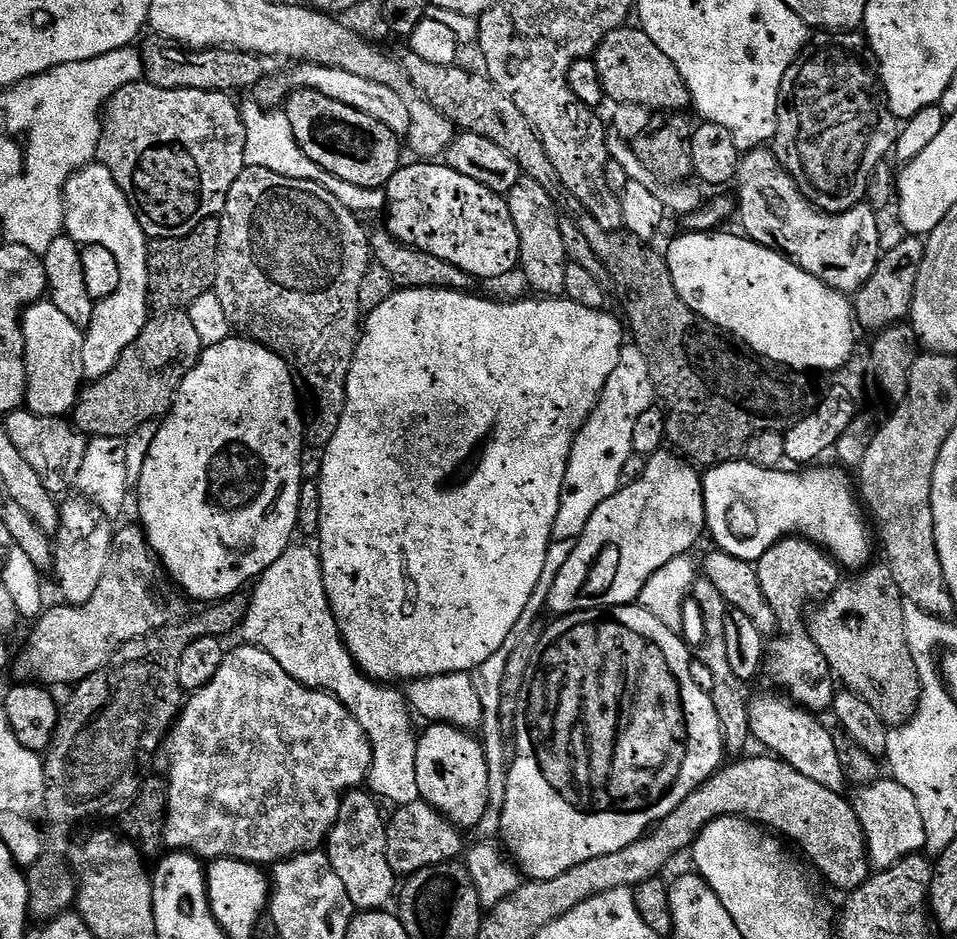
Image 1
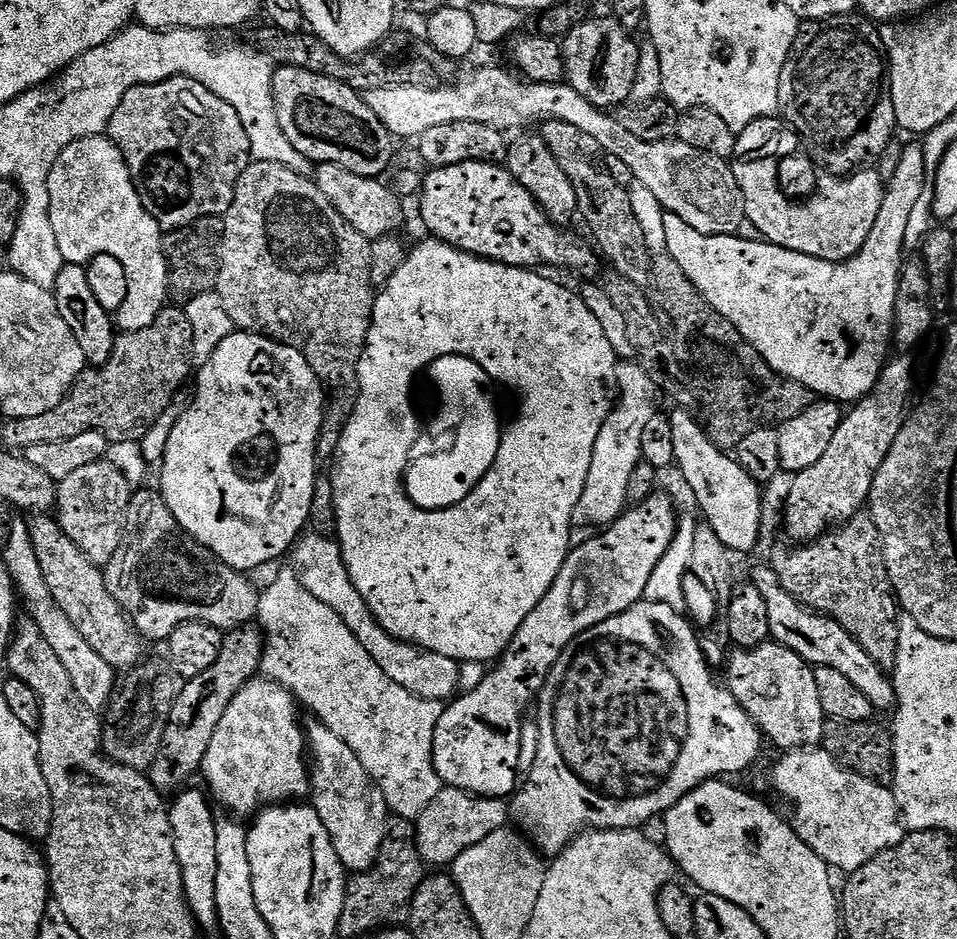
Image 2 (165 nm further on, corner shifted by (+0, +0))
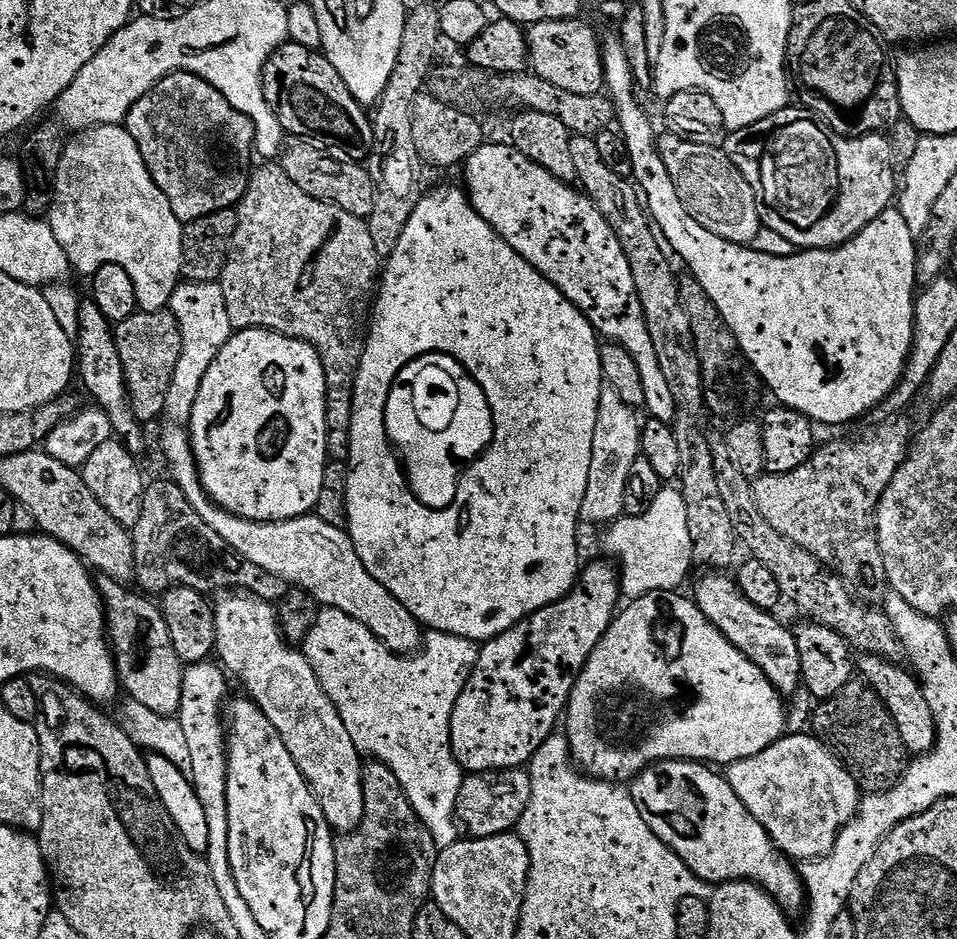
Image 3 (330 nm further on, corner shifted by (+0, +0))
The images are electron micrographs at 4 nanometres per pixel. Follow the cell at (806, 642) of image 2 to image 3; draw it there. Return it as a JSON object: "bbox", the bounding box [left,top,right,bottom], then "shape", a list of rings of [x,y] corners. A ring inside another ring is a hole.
{"bbox":[858,655,936,757],"shape":[[[861,655],[858,660],[858,672],[864,681],[870,685],[882,698],[886,710],[898,725],[898,734],[902,734],[902,742],[913,757],[924,756],[936,745],[936,723],[934,710],[930,710],[930,702],[926,702],[924,687],[907,667],[899,668],[897,661],[883,656]]]}

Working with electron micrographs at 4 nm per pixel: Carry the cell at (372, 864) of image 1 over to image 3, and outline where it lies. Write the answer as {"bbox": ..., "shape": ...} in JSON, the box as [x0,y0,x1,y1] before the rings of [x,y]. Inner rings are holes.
{"bbox":[214,590,366,834],"shape":[[[228,590],[215,601],[214,607],[216,610],[215,655],[219,663],[233,677],[236,675],[244,683],[244,688],[248,691],[245,693],[260,707],[262,714],[270,718],[270,726],[274,726],[282,742],[286,742],[286,750],[290,750],[290,758],[294,758],[298,770],[302,770],[314,798],[322,806],[322,814],[333,833],[343,834],[354,831],[362,822],[366,810],[365,761],[362,759],[362,753],[350,739],[346,722],[342,722],[334,702],[330,702],[326,690],[322,690],[322,682],[318,682],[318,674],[314,674],[314,666],[310,666],[310,662],[299,647],[289,644],[284,639],[284,634],[280,631],[276,604],[271,600],[258,598],[250,592]]]}

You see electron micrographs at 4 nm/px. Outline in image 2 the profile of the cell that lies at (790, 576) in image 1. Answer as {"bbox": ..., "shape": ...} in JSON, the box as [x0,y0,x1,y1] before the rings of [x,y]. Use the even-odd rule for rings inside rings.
{"bbox":[784,360,912,542],"shape":[[[894,360],[885,363],[883,375],[872,393],[855,401],[849,407],[852,408],[849,412],[847,409],[838,430],[834,430],[834,439],[830,441],[826,454],[822,454],[822,458],[818,458],[814,466],[797,472],[791,477],[792,485],[788,488],[788,505],[784,508],[784,524],[788,527],[789,534],[796,539],[793,541],[815,542],[825,532],[854,518],[859,512],[865,511],[878,466],[886,462],[886,454],[890,454],[890,446],[894,446],[894,438],[898,438],[898,430],[902,430],[910,411],[908,399],[912,396],[912,364],[908,360]]]}

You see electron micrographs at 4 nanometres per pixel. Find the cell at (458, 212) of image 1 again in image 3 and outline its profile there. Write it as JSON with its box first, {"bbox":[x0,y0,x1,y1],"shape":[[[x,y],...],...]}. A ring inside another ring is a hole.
{"bbox":[463,143,676,425],"shape":[[[484,143],[474,155],[463,165],[463,187],[474,210],[492,229],[498,233],[534,270],[542,273],[554,287],[569,300],[576,309],[592,323],[592,329],[605,341],[622,346],[634,358],[638,366],[638,374],[642,374],[642,390],[646,390],[644,408],[647,415],[658,422],[670,425],[676,423],[676,403],[674,393],[666,383],[666,374],[662,374],[662,366],[658,362],[658,354],[654,351],[654,338],[650,338],[650,330],[646,326],[646,318],[642,310],[642,302],[638,298],[638,290],[634,286],[634,274],[630,270],[630,262],[626,258],[626,250],[622,250],[622,242],[618,242],[618,234],[606,222],[602,210],[579,187],[567,180],[554,178],[550,170],[538,166],[526,154],[522,154],[511,143]]]}

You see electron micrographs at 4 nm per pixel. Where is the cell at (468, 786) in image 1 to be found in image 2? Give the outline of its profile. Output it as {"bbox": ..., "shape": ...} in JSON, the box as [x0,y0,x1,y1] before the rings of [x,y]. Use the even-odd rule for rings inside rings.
{"bbox":[434,494,678,798],"shape":[[[657,494],[646,502],[629,507],[590,542],[577,544],[569,551],[558,578],[554,578],[554,586],[550,586],[546,598],[530,610],[526,622],[518,626],[508,644],[508,651],[499,657],[497,668],[477,688],[457,695],[445,707],[442,718],[438,718],[438,726],[434,730],[434,770],[441,785],[469,792],[472,796],[493,798],[508,798],[517,791],[516,775],[520,772],[520,751],[524,748],[524,707],[528,699],[531,696],[533,699],[542,690],[554,662],[558,662],[562,650],[566,650],[574,638],[644,599],[646,582],[650,582],[654,566],[662,562],[676,536],[677,527],[678,515],[671,498]]]}

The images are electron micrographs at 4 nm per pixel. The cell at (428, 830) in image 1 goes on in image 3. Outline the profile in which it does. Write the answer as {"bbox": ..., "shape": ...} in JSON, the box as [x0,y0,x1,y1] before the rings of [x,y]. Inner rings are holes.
{"bbox":[456,768,532,839],"shape":[[[513,768],[506,772],[474,772],[465,775],[456,803],[459,827],[471,839],[490,838],[513,831],[532,801],[532,772]]]}

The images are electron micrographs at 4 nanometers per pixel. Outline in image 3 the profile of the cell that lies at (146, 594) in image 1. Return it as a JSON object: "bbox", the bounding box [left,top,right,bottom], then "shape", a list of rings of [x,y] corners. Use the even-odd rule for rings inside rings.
{"bbox":[130,478,290,602],"shape":[[[170,478],[156,480],[153,484],[151,481],[145,487],[142,514],[130,531],[134,542],[134,580],[141,584],[139,587],[145,593],[163,594],[169,588],[182,587],[205,594],[220,594],[237,588],[263,600],[279,602],[290,587],[278,578],[278,574],[270,574],[262,570],[262,566],[254,566],[254,562],[246,562],[246,558],[237,556],[230,545],[222,542],[222,538],[198,518],[198,510],[186,502],[186,494],[182,494]]]}

